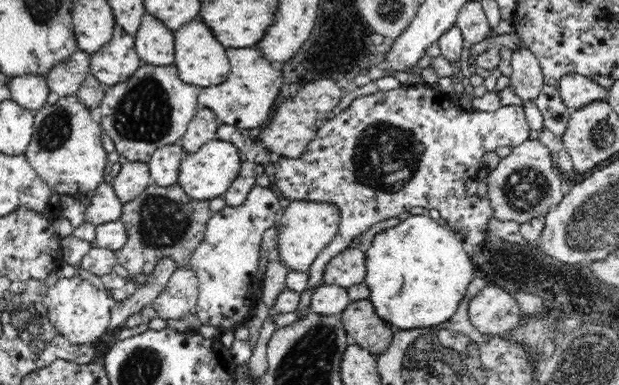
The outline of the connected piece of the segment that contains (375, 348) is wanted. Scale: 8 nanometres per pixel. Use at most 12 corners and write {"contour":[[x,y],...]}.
{"contour":[[371,300],[351,301],[339,316],[352,343],[387,351],[394,329]]}

